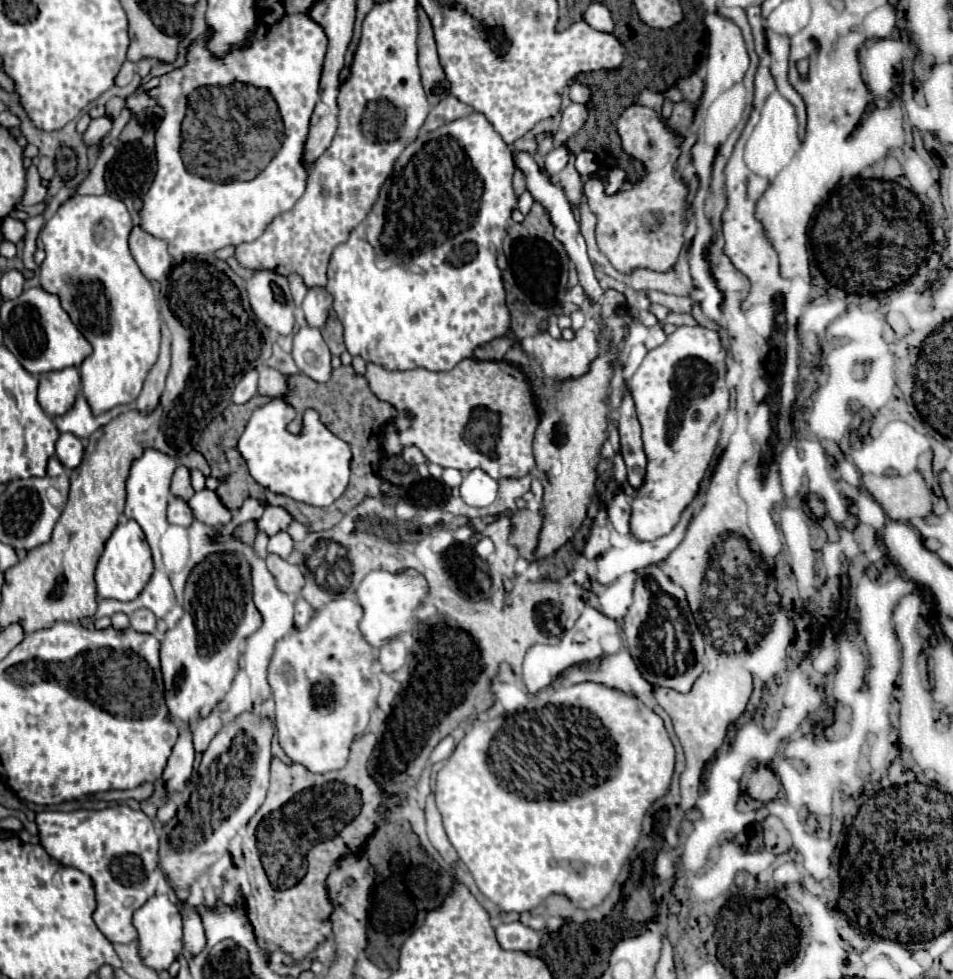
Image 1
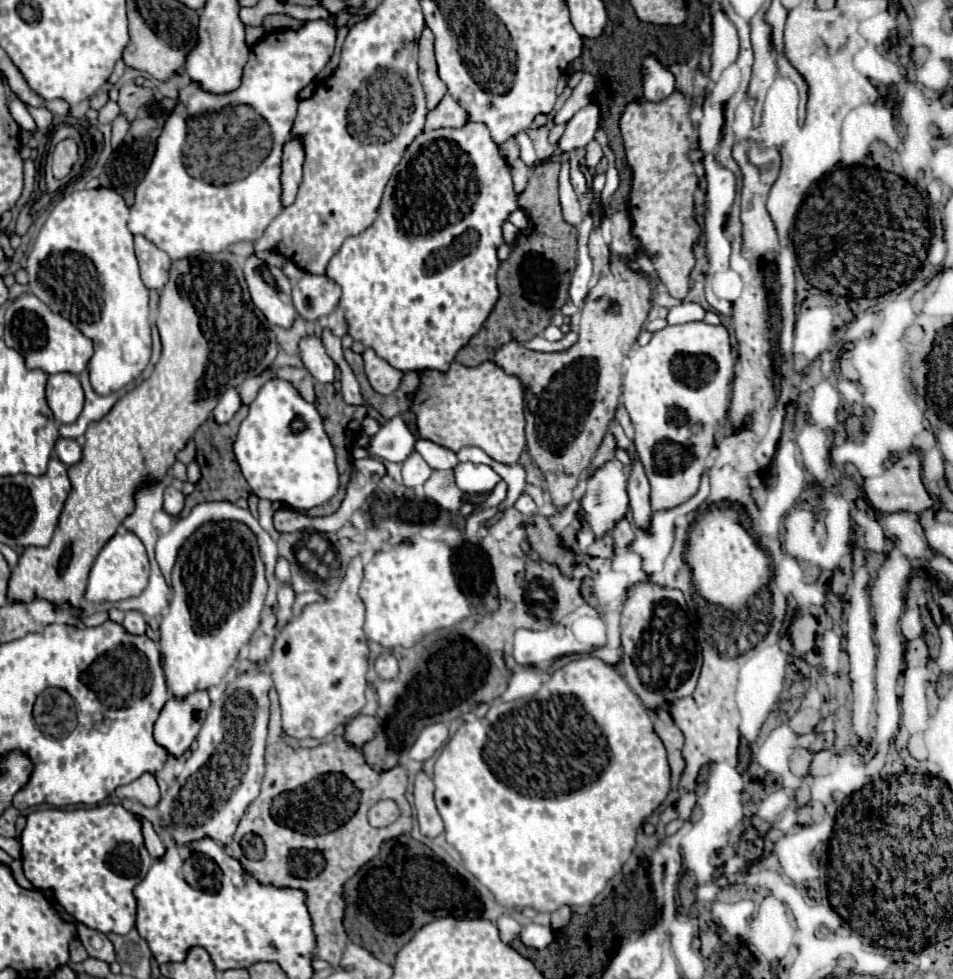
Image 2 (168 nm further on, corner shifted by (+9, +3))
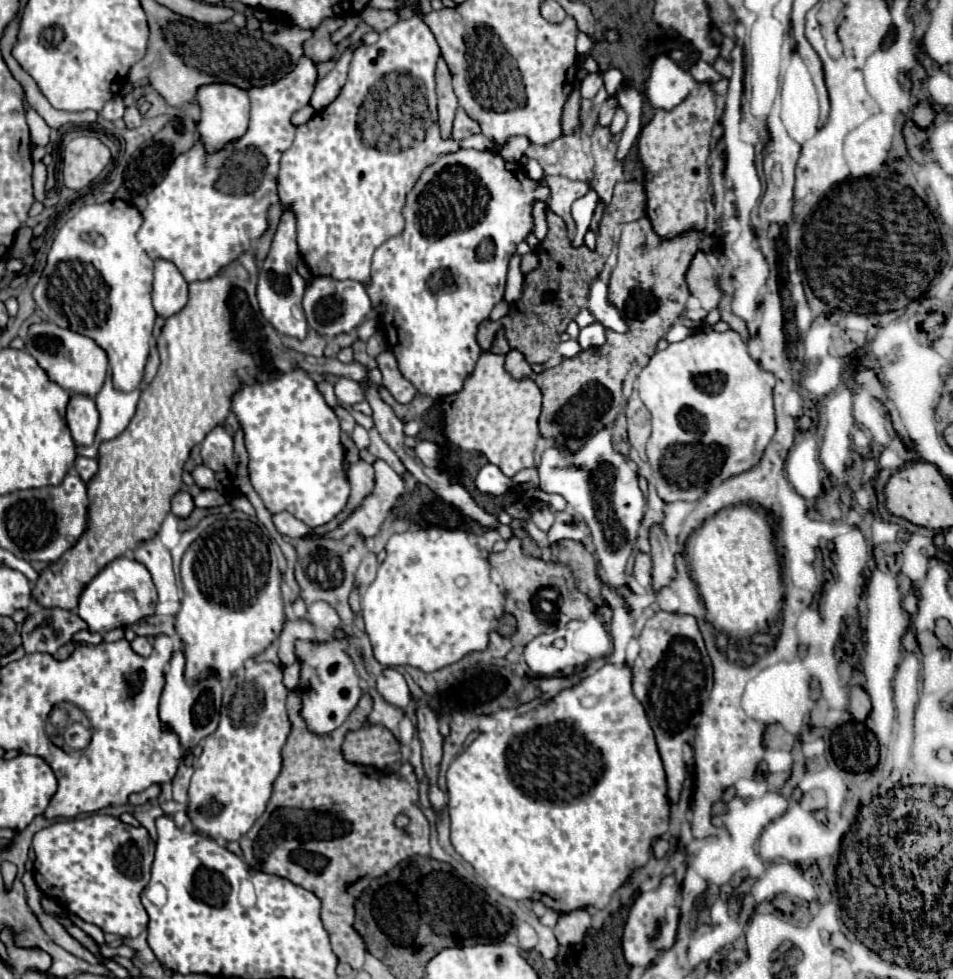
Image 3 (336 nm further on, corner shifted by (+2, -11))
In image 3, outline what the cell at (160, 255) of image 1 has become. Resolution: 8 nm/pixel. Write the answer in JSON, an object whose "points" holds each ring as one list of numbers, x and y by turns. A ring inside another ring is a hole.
{"points":[[164,259,154,261,154,285,152,303,160,317,170,317,178,313,188,301,188,283,182,273]]}

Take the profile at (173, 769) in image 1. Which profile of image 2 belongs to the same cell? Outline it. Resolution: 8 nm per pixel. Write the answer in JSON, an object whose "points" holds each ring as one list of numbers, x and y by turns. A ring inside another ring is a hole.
{"points":[[205,689,195,691,185,699,171,697,155,721,155,741,175,757,183,755,197,737,209,707,211,701]]}

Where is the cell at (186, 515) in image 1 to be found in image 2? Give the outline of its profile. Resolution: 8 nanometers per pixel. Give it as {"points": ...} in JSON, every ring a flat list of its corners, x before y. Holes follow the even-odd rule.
{"points":[[169,485,169,487,165,489,165,503,163,503,163,509,165,509,169,515,179,515,181,509,183,509,183,499,185,499,185,495,183,495,177,487]]}

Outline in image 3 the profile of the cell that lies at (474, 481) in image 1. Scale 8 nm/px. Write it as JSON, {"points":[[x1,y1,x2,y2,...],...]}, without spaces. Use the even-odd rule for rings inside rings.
{"points":[[490,463,484,465,484,467,478,471,474,483,476,483,476,489,478,489,480,493,496,495,496,497,508,493,510,487,512,487,510,477,506,477,496,465,490,465]]}

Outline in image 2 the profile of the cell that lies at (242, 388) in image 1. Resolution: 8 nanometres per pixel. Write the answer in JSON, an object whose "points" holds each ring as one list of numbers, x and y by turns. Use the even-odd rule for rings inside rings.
{"points":[[227,389,227,391,223,393,223,397,219,399,217,407,213,409,211,417,213,417,215,423,223,425,223,423,227,423,227,421,237,413,239,407,241,407,241,401,239,401,239,393,237,393,237,389]]}

